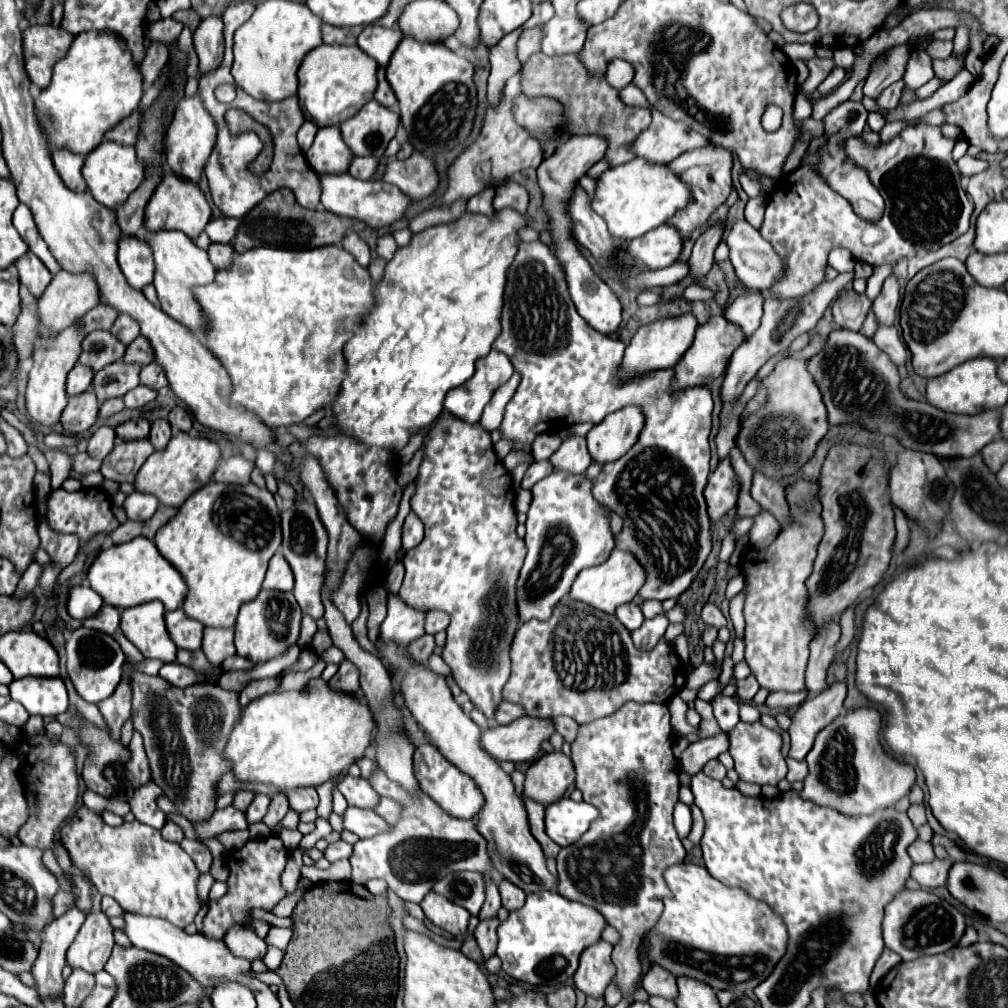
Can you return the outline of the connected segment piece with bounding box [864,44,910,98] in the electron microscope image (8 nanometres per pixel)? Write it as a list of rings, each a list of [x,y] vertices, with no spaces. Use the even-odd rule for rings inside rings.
[[[900,44],[900,46],[886,50],[884,56],[872,64],[870,74],[866,78],[866,84],[864,84],[864,94],[876,98],[876,96],[880,96],[880,92],[886,86],[900,80],[900,76],[906,70],[908,58],[910,58],[910,46],[908,44]]]

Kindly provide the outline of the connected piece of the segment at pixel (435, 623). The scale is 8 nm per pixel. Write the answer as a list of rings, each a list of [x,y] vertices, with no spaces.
[[[432,610],[426,614],[426,624],[424,624],[424,630],[428,634],[436,634],[440,630],[446,630],[446,626],[450,624],[450,616],[446,612],[438,612],[438,610]]]

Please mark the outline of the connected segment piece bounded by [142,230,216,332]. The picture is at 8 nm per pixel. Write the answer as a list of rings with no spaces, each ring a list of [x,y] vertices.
[[[146,230],[142,234],[142,240],[152,248],[152,254],[154,254],[154,264],[156,264],[154,286],[156,286],[162,310],[174,320],[178,320],[180,324],[184,324],[186,328],[198,332],[200,330],[200,306],[196,306],[196,302],[192,300],[190,288],[214,280],[216,268],[210,264],[206,250],[198,248],[184,232],[178,232],[178,230],[160,230],[160,232]]]

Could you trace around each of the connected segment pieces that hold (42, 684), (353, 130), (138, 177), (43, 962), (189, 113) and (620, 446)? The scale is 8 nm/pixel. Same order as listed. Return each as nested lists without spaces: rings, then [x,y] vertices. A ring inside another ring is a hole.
[[[26,676],[10,682],[12,700],[20,702],[28,714],[58,716],[68,708],[68,692],[60,676]]]
[[[370,100],[368,104],[364,104],[360,108],[360,112],[356,116],[352,116],[350,120],[344,120],[340,124],[340,130],[342,130],[344,142],[350,146],[354,156],[382,156],[388,142],[396,136],[398,122],[400,122],[400,116],[396,112],[392,112],[390,108],[382,106],[376,100]]]
[[[102,142],[100,146],[96,146],[88,158],[86,158],[86,164],[82,168],[82,176],[92,192],[92,196],[108,206],[108,208],[114,208],[116,204],[120,202],[126,202],[126,198],[144,182],[144,162],[138,160],[136,156],[136,148],[134,146],[124,146],[124,144],[118,144],[118,142]]]
[[[72,906],[52,924],[44,926],[40,956],[32,968],[32,976],[36,978],[36,990],[40,998],[62,992],[62,968],[66,966],[66,950],[72,944],[76,932],[80,930],[84,918],[86,916],[76,906]]]
[[[194,94],[190,98],[184,98],[178,102],[172,124],[166,132],[166,164],[172,168],[172,172],[176,172],[178,176],[198,182],[200,180],[200,172],[216,144],[216,122],[210,116],[210,112],[204,108],[204,102],[200,98],[200,94]]]
[[[624,406],[618,412],[608,414],[588,436],[588,450],[596,462],[614,462],[624,456],[638,440],[644,428],[644,412],[638,406]]]

